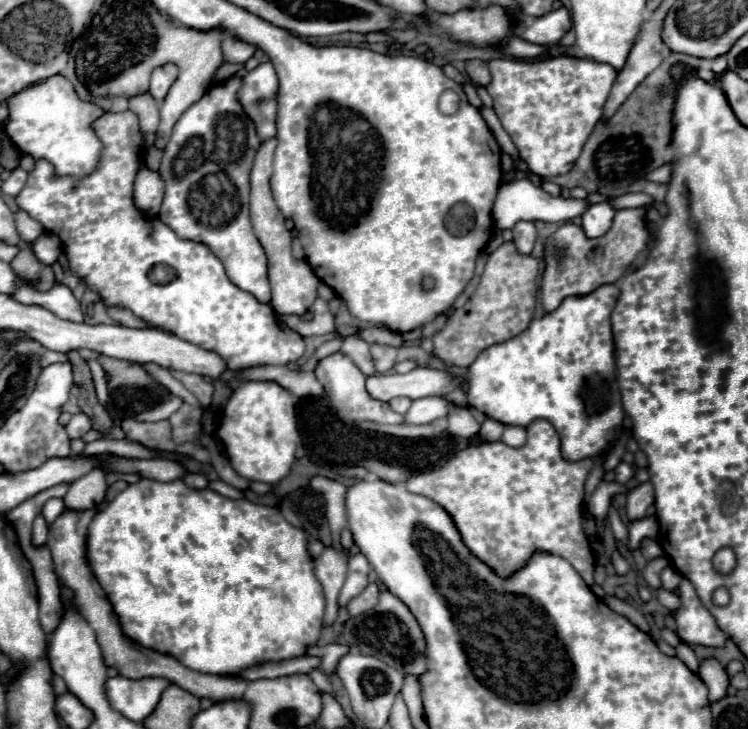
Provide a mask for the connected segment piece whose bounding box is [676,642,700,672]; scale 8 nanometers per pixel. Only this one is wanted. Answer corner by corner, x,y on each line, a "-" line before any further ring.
680,642
680,644
676,646
676,656
678,656
692,672
698,672
698,664
700,664
700,662
696,660
696,656
694,656
690,645
685,642

